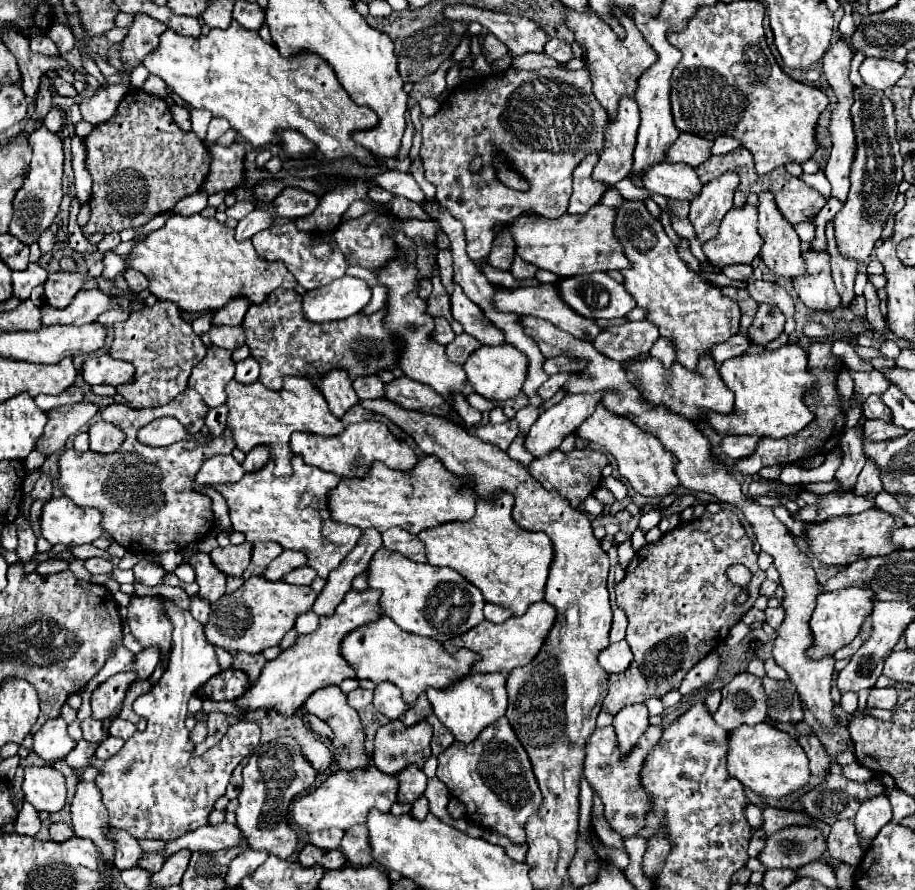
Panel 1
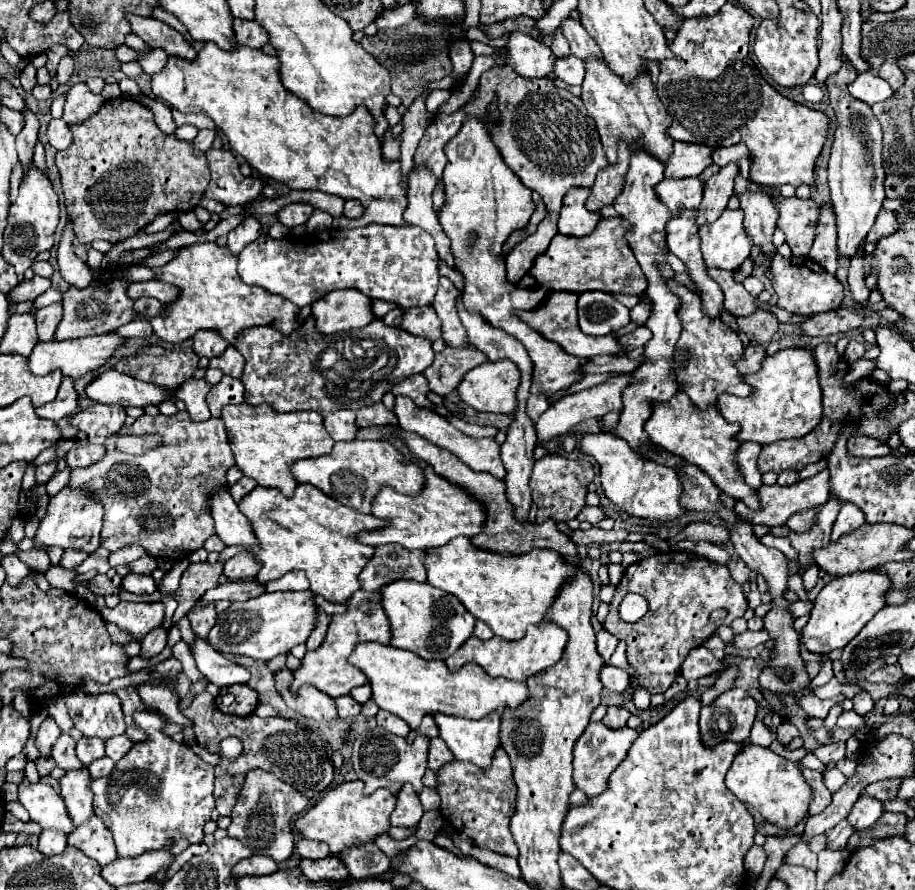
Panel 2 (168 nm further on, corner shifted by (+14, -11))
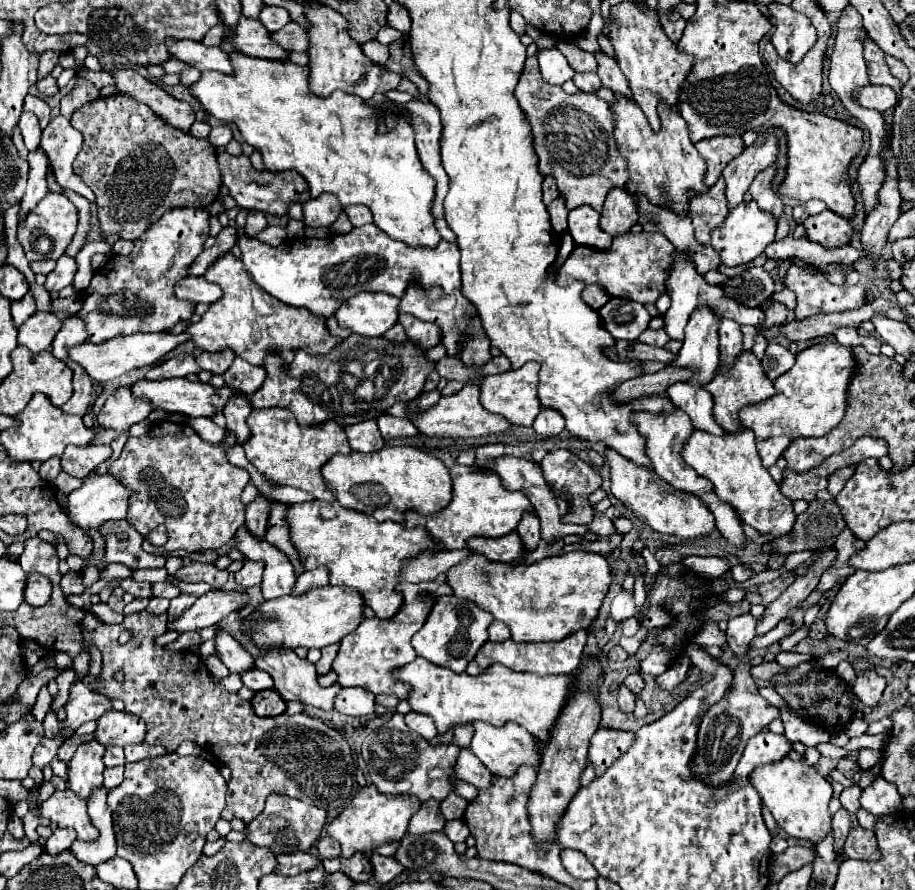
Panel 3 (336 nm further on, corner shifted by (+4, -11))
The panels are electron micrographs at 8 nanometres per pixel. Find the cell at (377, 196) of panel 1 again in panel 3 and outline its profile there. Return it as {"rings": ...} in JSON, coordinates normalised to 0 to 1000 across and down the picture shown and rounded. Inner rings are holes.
{"rings":[[[380,231],[378,240],[383,245],[383,249],[387,254],[396,254],[396,252],[404,252],[407,249],[407,240],[400,231]]]}

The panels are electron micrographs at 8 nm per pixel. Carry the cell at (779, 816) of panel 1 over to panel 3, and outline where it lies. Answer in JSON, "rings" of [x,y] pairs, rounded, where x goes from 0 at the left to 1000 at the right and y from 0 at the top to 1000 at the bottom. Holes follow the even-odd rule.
{"rings":[[[944,930],[929,933],[920,955],[925,964],[933,964],[933,966],[960,966],[962,962],[957,953],[957,939]]]}

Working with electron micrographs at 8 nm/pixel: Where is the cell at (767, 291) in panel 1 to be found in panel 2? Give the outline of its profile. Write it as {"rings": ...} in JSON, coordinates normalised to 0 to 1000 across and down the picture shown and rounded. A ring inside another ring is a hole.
{"rings":[[[772,301],[774,310],[785,317],[785,321],[791,328],[791,342],[793,348],[802,355],[813,355],[813,353],[822,353],[826,348],[824,344],[824,333],[820,333],[811,319],[802,317],[800,306],[791,306],[791,303],[783,303],[783,301]]]}

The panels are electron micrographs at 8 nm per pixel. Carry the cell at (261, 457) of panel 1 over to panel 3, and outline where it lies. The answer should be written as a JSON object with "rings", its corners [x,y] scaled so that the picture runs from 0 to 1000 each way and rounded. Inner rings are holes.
{"rings":[[[282,557],[278,564],[269,569],[269,593],[278,602],[289,604],[293,591],[293,578],[295,578],[295,564],[289,557]]]}

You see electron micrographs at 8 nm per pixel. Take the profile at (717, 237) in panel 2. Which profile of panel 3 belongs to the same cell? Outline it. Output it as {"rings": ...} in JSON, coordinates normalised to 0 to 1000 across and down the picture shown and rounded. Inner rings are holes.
{"rings":[[[817,227],[817,229],[809,229],[807,234],[802,234],[796,245],[789,249],[789,254],[785,254],[778,261],[778,279],[787,285],[787,292],[791,299],[807,299],[807,297],[815,297],[820,292],[824,292],[826,288],[831,288],[835,283],[835,279],[846,272],[846,261],[848,261],[848,247],[839,240],[833,238],[826,227]]]}

